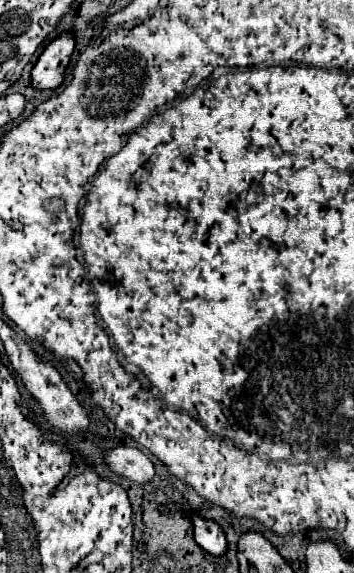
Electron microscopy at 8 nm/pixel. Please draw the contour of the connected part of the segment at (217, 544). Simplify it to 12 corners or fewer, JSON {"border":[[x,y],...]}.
{"border":[[193,515],[195,541],[211,555],[227,553],[227,539],[215,521]]}

